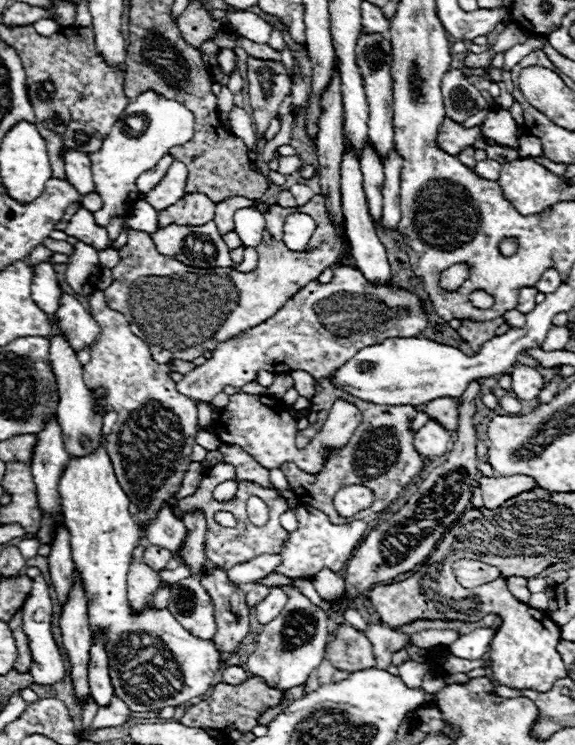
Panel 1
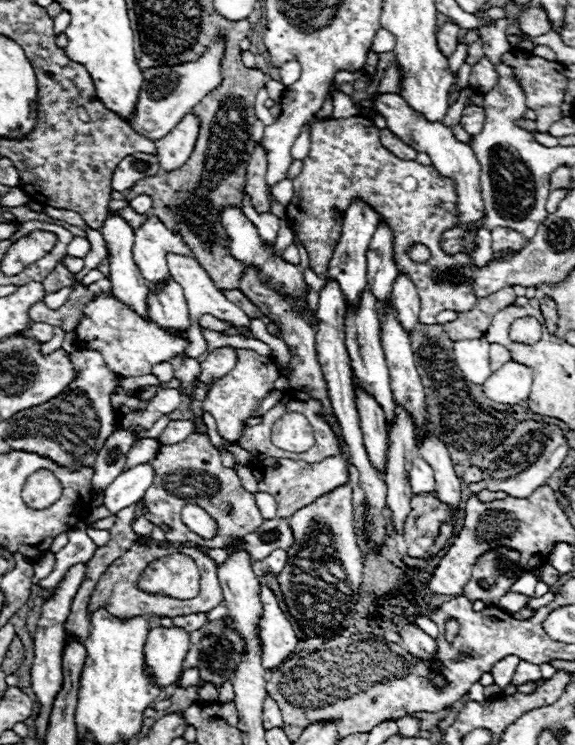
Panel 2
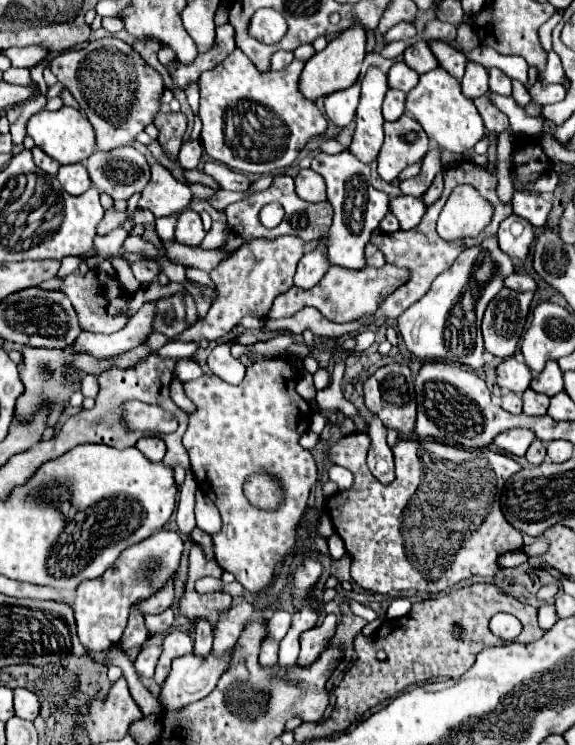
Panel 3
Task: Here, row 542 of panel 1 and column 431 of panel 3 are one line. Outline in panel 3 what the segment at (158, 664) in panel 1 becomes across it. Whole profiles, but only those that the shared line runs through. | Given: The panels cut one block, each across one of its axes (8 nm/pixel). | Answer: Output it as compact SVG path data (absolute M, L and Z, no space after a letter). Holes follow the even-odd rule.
M434 68L420 76L418 86L406 96L406 112L410 112L420 122L430 140L448 152L462 154L484 138L484 122L474 102L462 94L460 82L444 68Z

